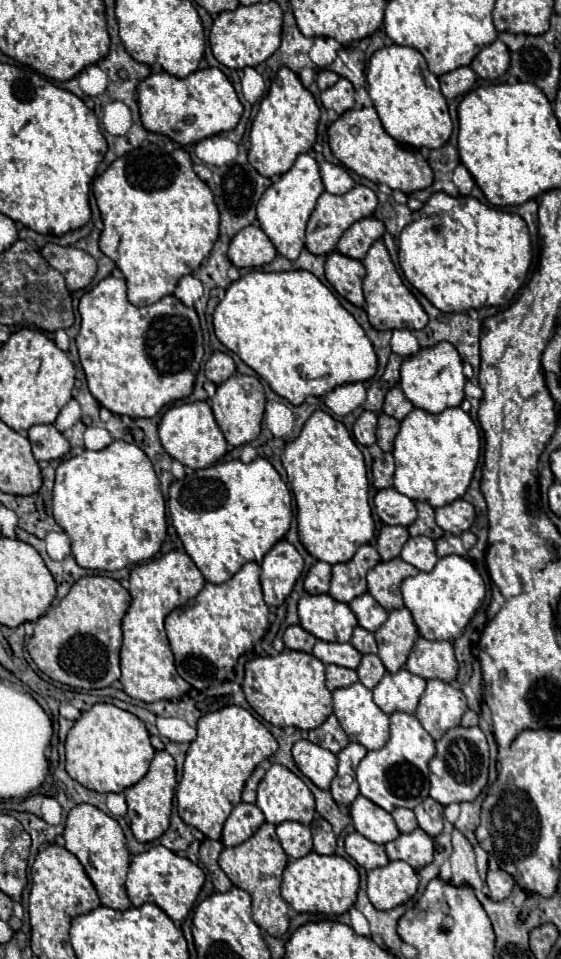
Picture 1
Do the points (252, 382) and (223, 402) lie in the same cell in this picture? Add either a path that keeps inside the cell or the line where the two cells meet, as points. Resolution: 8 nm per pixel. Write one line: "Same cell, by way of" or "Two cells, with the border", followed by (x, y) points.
Same cell, by way of (233, 382)

